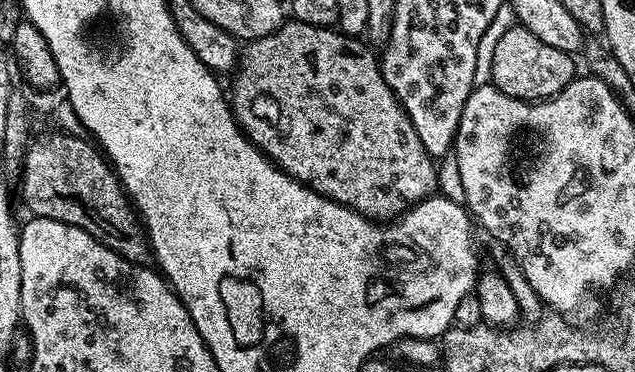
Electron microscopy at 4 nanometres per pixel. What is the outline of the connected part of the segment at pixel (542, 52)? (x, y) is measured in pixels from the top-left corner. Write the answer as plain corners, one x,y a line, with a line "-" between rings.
512,25
497,41
497,49
493,49
493,73
491,83
501,93
518,99
551,99
565,85
569,85
577,77
576,60
566,55
561,49
553,49
553,45
545,45
541,37
533,37
524,27

